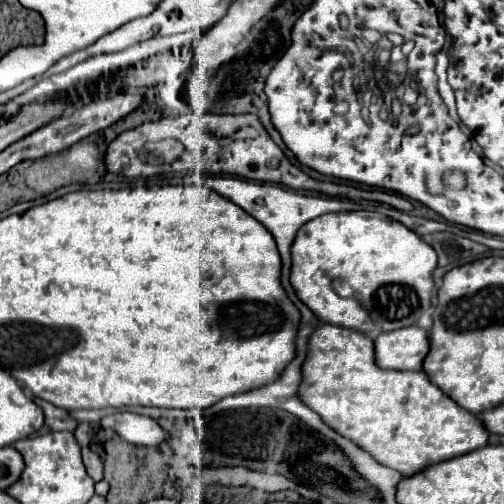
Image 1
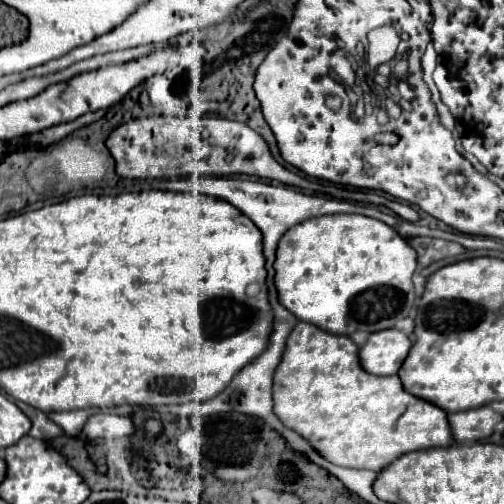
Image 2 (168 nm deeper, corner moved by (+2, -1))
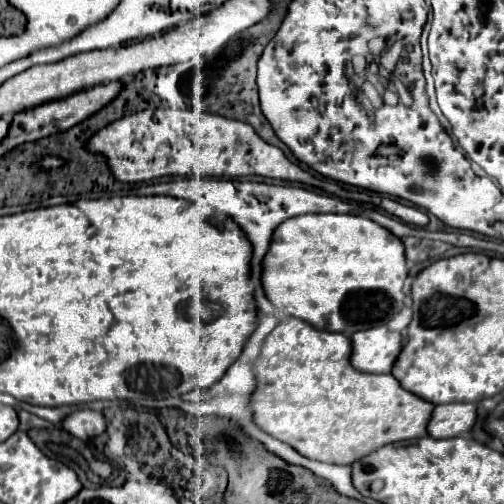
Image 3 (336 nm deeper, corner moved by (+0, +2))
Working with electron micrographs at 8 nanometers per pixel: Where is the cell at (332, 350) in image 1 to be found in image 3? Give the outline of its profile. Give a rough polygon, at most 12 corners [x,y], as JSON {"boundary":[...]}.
{"boundary":[[285,318],[255,360],[253,422],[353,464],[427,436],[433,404]]}

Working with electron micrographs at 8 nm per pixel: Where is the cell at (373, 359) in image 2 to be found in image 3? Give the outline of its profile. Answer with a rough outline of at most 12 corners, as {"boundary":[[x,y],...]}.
{"boundary":[[385,326],[351,334],[359,372],[391,372],[399,332]]}

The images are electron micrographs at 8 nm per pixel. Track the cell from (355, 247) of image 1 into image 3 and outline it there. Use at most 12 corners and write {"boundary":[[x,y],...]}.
{"boundary":[[377,222],[279,224],[261,284],[317,330],[387,324],[405,248]]}

